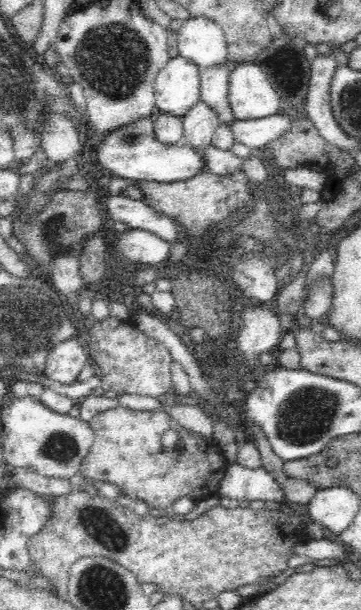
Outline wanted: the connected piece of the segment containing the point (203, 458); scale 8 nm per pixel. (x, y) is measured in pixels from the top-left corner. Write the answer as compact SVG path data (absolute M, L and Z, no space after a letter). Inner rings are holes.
M114 406L112 409L102 410L100 413L94 414L89 424L95 437L92 447L80 465L79 476L84 479L89 479L91 482L95 480L117 485L122 493L128 497L144 500L151 508L161 510L170 507L180 497L188 496L198 502L217 495L219 485L227 472L226 465L222 461L222 455L216 451L214 445L208 445L208 443L212 443L212 439L204 439L204 437L196 437L196 435L190 437L190 433L186 433L178 423L174 425L174 419L170 415L166 415L162 411L154 411L154 413L130 411L129 408ZM172 428L177 431L185 450L170 457L162 446L162 435Z

